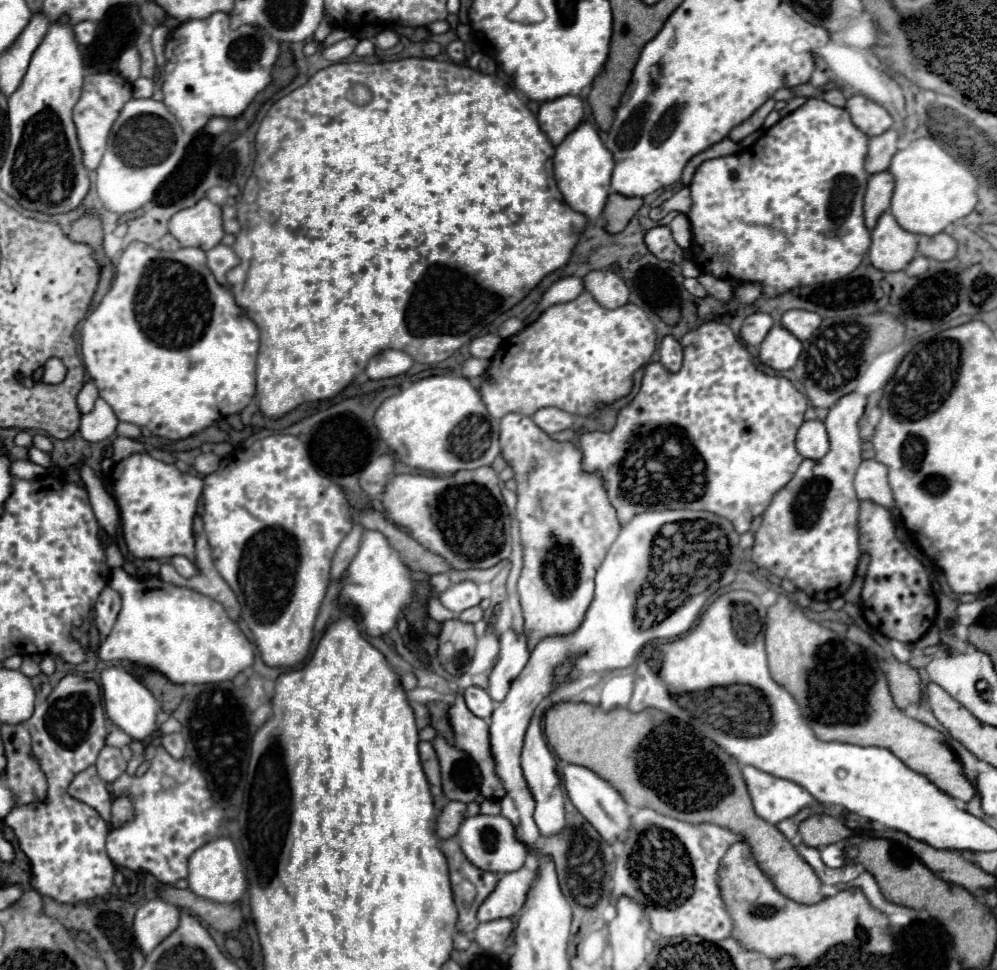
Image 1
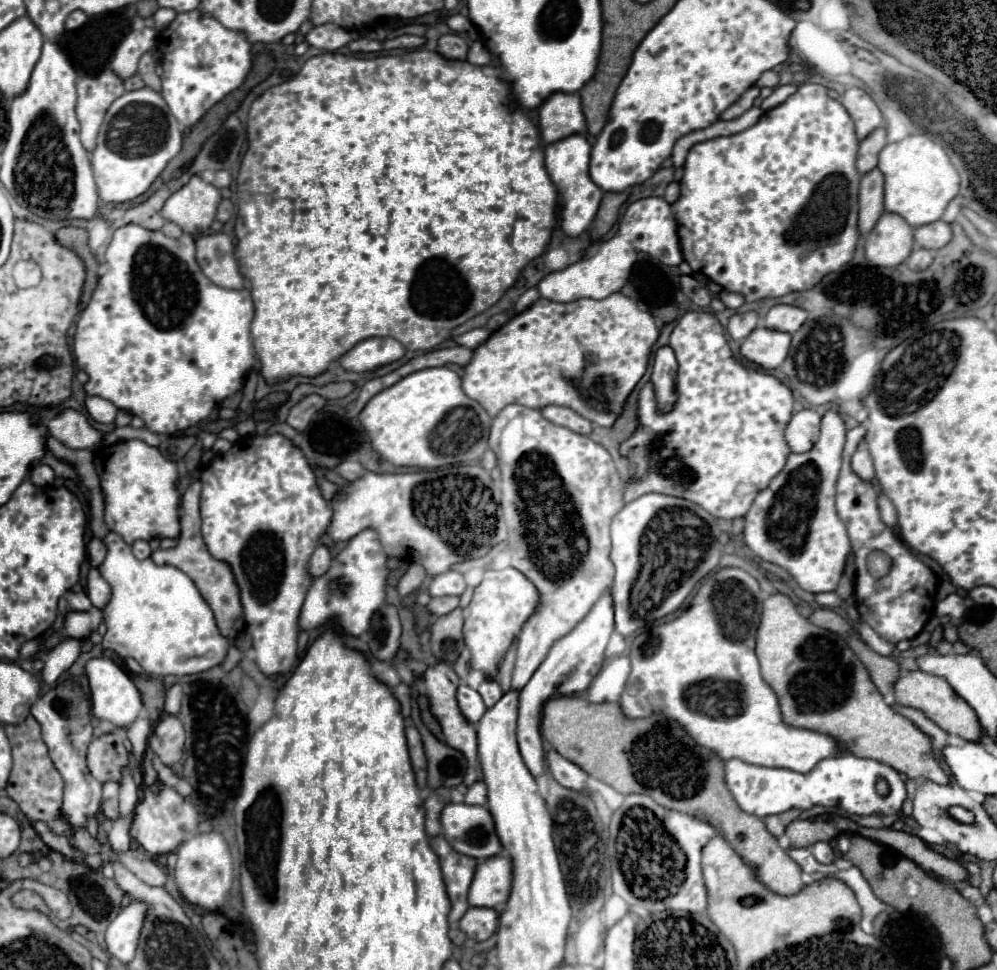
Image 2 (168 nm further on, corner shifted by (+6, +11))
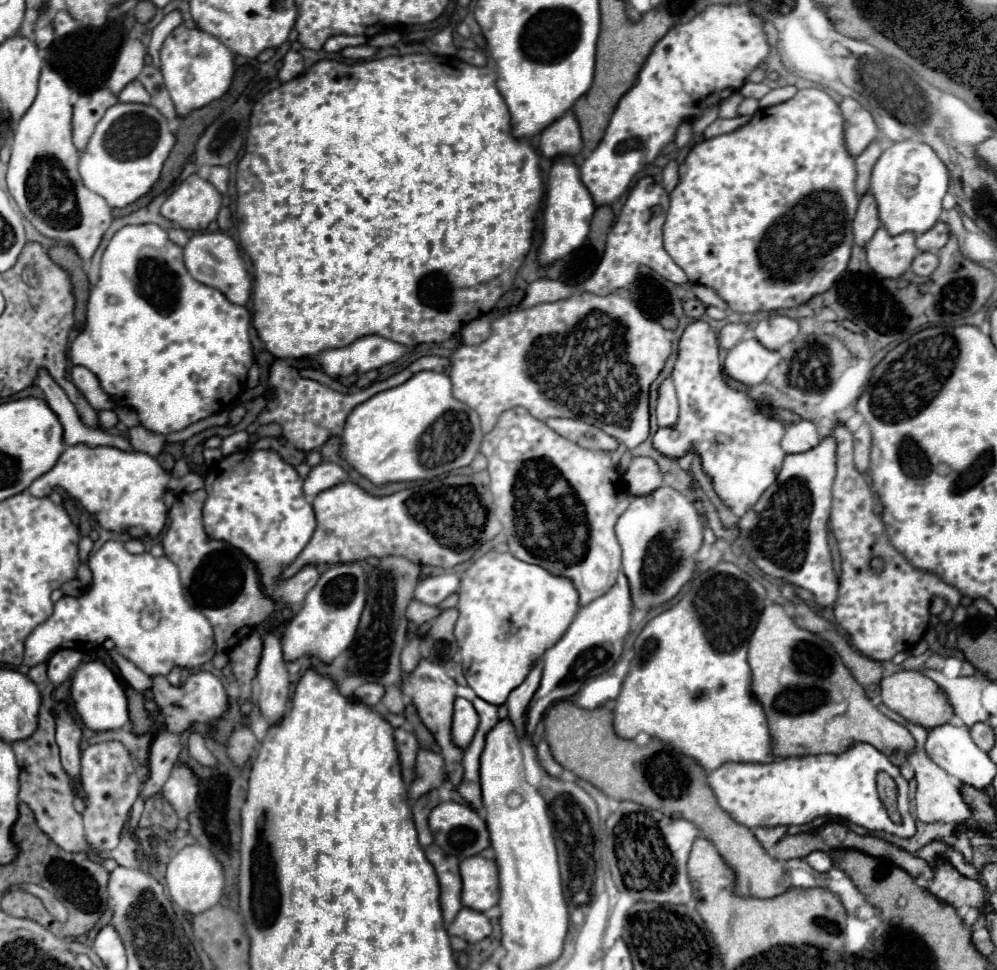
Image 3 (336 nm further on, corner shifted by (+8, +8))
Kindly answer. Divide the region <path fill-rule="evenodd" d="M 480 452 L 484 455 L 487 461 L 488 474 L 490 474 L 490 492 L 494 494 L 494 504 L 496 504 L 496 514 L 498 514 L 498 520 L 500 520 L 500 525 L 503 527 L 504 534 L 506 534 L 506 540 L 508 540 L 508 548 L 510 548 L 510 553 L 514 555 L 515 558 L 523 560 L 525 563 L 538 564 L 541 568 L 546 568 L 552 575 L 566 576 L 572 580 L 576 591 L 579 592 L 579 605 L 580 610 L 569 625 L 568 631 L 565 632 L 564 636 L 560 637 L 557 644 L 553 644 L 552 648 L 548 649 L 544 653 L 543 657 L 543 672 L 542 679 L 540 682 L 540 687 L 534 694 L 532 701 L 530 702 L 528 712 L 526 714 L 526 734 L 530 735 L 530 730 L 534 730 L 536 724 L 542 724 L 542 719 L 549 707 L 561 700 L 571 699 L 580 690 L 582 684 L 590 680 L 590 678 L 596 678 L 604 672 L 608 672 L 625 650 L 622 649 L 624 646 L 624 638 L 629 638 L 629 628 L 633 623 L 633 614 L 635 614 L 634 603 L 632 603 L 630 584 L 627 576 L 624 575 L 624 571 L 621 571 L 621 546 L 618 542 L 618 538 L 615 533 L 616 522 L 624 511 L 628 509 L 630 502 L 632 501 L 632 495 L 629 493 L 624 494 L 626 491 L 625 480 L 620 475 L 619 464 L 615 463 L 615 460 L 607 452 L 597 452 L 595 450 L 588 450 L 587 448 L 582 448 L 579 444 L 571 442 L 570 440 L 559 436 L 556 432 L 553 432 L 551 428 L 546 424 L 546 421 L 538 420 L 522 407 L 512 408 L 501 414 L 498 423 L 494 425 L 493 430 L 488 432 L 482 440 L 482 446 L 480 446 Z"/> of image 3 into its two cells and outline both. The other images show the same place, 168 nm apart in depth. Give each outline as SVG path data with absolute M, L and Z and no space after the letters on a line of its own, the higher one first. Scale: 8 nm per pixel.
M522 407L501 414L493 430L484 436L480 452L487 461L490 492L494 494L496 514L506 534L510 553L525 563L546 568L552 575L572 580L579 592L580 607L606 594L622 568L616 522L632 501L632 495L624 494L625 480L620 475L619 464L607 452L588 450L559 436L546 421L538 420Z
M624 571L619 572L615 584L606 594L580 607L568 631L560 637L557 644L553 644L552 648L544 653L540 687L535 692L526 714L526 734L530 735L530 730L534 730L538 722L539 725L542 724L542 719L551 705L571 699L586 680L608 672L618 662L618 658L625 653L622 646L624 638L630 636L628 630L633 623L635 610L630 584Z

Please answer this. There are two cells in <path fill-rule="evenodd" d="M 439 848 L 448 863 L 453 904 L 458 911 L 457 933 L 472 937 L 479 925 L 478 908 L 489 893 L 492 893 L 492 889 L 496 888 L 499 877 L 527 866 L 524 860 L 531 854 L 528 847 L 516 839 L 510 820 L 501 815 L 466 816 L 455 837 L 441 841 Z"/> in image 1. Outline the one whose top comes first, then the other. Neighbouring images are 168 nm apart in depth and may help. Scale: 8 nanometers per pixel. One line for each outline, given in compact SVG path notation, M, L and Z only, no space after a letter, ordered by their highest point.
M501 815L466 816L455 837L457 837L462 853L471 864L480 870L498 873L500 876L527 866L527 862L524 860L526 860L526 856L531 856L528 847L516 839L510 820Z
M457 837L447 838L440 842L439 848L444 853L449 868L449 879L453 893L453 904L456 905L458 918L456 922L457 933L465 934L472 937L474 930L479 925L477 918L478 908L485 898L492 893L492 889L496 888L500 875L494 872L487 872L476 868L474 864L469 862L468 858L462 853Z

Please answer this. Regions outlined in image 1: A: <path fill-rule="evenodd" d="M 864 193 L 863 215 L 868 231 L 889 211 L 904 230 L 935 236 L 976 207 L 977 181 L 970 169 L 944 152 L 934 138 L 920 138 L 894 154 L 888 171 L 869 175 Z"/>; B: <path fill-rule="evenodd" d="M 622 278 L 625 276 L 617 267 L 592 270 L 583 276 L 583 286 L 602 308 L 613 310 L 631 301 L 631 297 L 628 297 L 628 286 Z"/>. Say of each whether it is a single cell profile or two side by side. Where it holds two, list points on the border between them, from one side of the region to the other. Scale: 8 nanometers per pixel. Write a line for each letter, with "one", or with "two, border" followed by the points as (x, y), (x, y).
A: two, border (888, 170), (894, 181), (889, 210)
B: one

